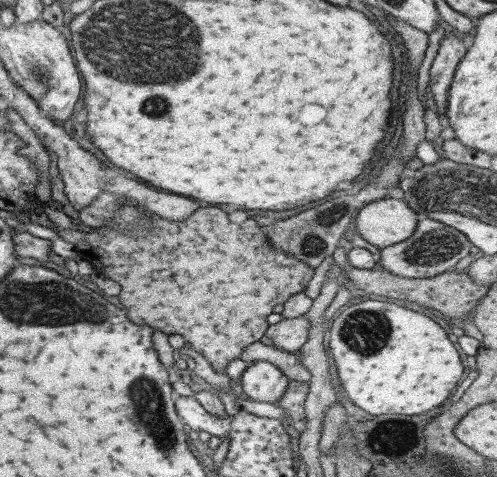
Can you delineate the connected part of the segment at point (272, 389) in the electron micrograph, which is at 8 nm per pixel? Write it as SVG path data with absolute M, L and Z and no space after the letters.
M252 361L239 378L239 392L255 402L275 405L283 396L288 378L274 364Z

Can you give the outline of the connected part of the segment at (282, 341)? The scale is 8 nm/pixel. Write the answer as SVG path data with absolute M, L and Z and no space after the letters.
M306 313L298 317L299 318L282 318L277 324L269 325L263 336L269 338L277 348L290 353L296 353L299 348L307 342L307 329L309 329L309 322L305 320Z

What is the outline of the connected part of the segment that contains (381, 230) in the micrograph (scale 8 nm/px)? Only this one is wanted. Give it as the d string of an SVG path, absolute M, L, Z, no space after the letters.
M385 196L359 208L354 229L365 242L382 249L409 238L416 222L415 212L403 199Z

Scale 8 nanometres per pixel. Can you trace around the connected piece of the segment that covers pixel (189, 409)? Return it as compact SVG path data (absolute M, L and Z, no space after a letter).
M173 397L176 415L180 420L189 426L190 430L199 432L204 430L210 436L222 436L225 432L227 422L208 413L205 409L191 397Z

